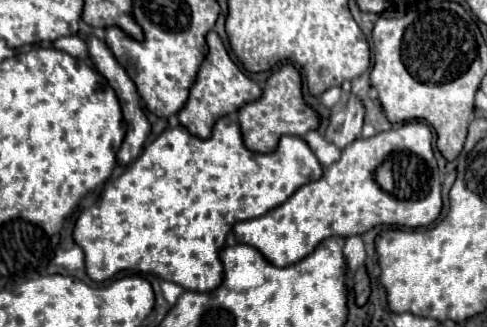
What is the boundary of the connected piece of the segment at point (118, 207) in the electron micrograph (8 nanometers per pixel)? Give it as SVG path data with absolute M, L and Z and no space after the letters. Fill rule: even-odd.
M237 113L221 117L215 123L211 139L197 139L179 125L175 129L165 129L121 177L105 183L97 203L81 211L73 239L85 253L87 275L97 283L109 281L121 271L135 271L145 275L153 273L187 291L215 291L223 279L219 253L233 225L269 213L273 207L285 203L301 185L317 181L321 175L321 163L301 137L285 135L273 153L263 155L249 151L237 125Z

